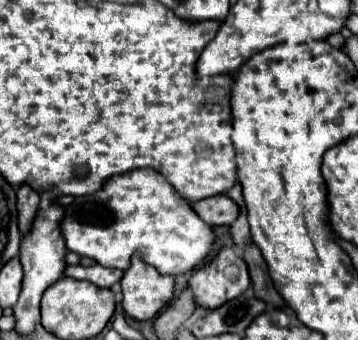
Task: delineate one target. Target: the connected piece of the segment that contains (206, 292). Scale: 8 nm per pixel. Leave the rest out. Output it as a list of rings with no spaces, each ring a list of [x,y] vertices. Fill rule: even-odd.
[[[231,247],[219,249],[219,253],[189,279],[189,287],[197,303],[207,309],[217,309],[225,301],[243,295],[249,285],[251,279],[247,265]]]

